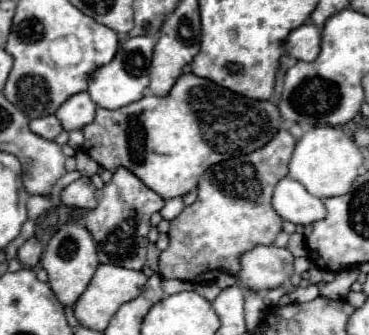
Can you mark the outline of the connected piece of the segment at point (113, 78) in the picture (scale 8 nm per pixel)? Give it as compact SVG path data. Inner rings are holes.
M136 36L136 38L130 38L124 44L120 44L114 60L106 66L100 66L90 76L88 94L90 94L92 102L98 104L100 108L116 110L116 108L122 108L122 106L128 106L128 104L140 100L148 88L148 72L150 72L150 58L152 58L154 44L156 44L156 38L152 38L152 36Z

